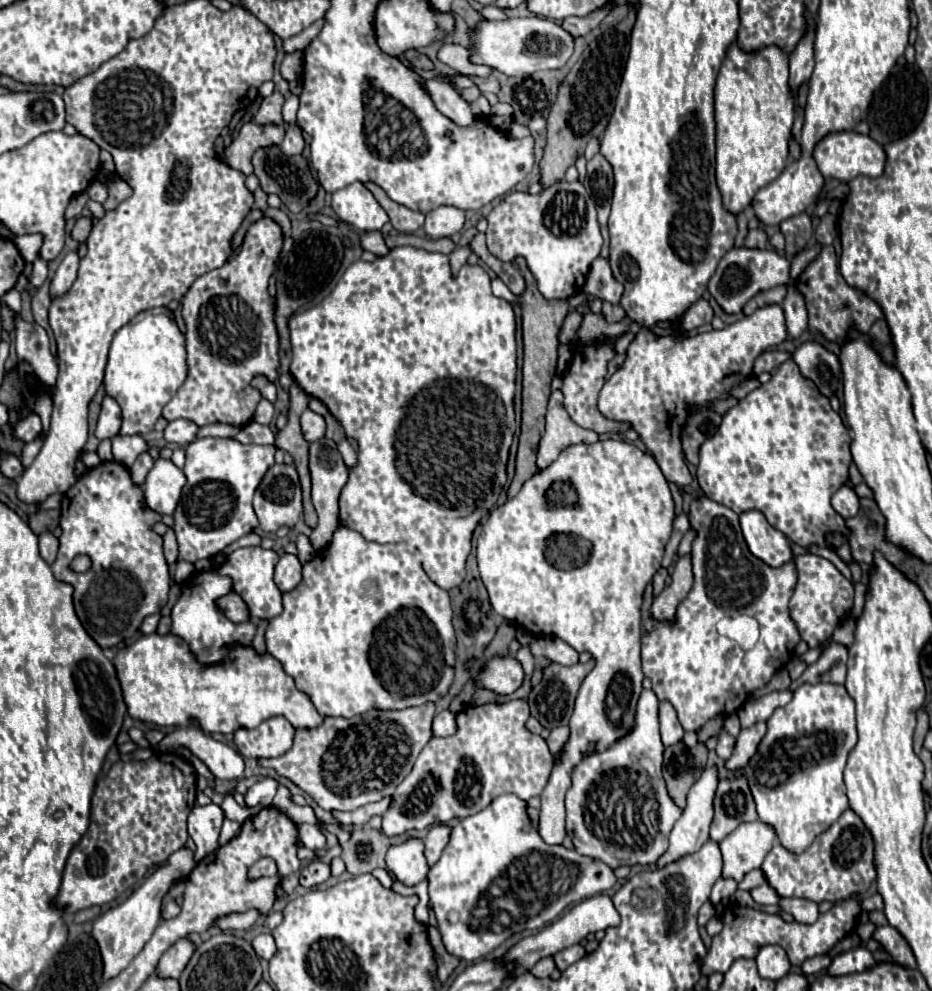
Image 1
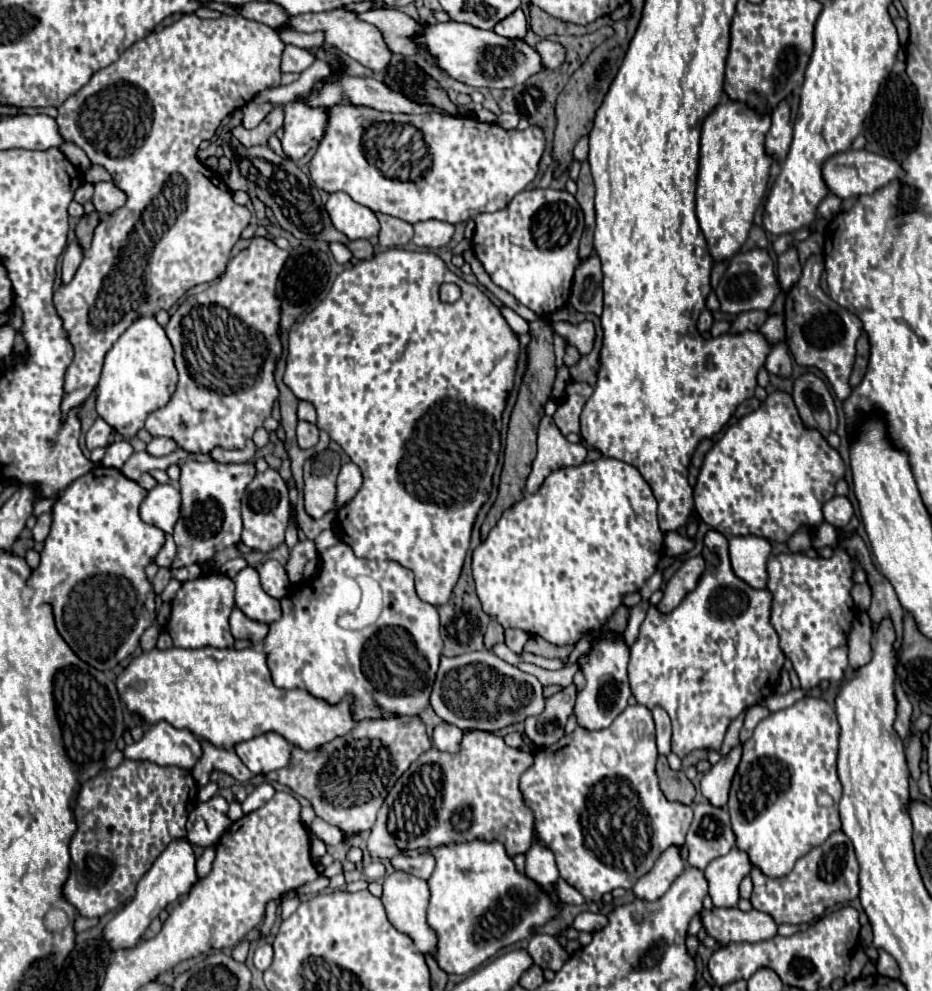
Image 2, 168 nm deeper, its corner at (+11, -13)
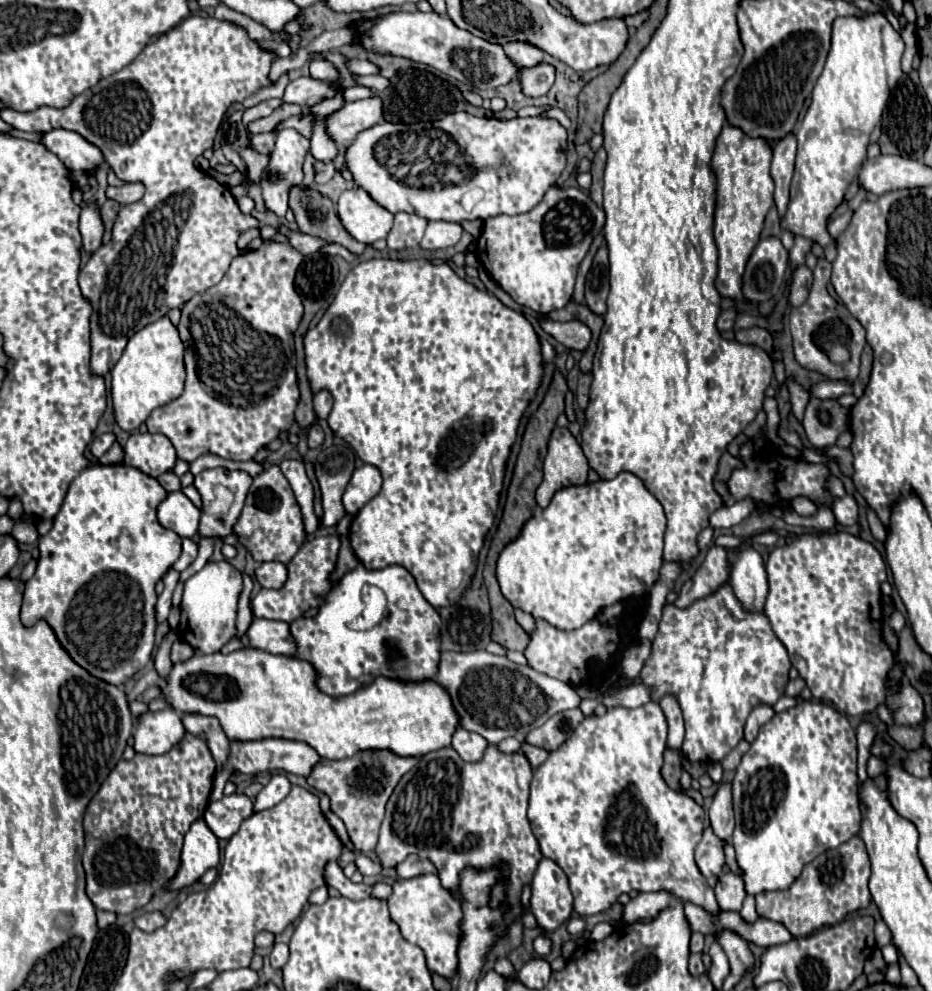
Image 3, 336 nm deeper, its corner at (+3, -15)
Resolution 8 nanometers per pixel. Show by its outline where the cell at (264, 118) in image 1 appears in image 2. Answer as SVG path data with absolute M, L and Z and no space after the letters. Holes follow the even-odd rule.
M247 102L243 106L243 126L245 128L255 128L269 112L271 112L271 104L265 102L265 104L257 104L257 102Z

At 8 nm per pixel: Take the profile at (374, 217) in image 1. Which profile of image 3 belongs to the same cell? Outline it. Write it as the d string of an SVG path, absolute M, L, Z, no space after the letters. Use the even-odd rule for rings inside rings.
M359 186L345 190L337 206L345 230L363 244L385 238L393 228L393 214L375 204Z

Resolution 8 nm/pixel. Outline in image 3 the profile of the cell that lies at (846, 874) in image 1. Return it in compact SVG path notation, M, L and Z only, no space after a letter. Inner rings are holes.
M855 836L843 842L839 848L827 850L813 862L809 862L789 890L757 894L757 914L783 924L793 936L807 936L821 926L837 924L847 914L865 908L871 902L871 894L867 888L869 874L871 868L867 850L863 848L863 840Z

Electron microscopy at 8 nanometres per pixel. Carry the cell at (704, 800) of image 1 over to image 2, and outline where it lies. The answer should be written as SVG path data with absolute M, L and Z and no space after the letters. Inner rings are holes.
M671 846L669 850L665 850L659 860L655 862L653 870L649 874L645 874L643 878L637 880L637 884L633 886L633 894L639 900L647 900L647 902L655 902L659 900L669 886L673 884L673 880L683 872L683 866L687 864L687 848L675 848Z

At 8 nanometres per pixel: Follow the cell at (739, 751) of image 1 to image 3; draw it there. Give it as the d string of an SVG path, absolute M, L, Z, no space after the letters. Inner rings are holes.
M721 782L715 796L713 796L713 804L709 808L709 820L713 826L713 832L719 838L729 840L735 820L733 820L733 796L731 796L731 784Z

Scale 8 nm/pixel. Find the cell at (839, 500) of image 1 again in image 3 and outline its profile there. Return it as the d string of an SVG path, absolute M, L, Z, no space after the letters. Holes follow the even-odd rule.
M843 496L843 498L835 498L833 502L833 514L837 518L837 524L841 526L853 526L859 518L859 510L857 510L857 502L853 496Z

